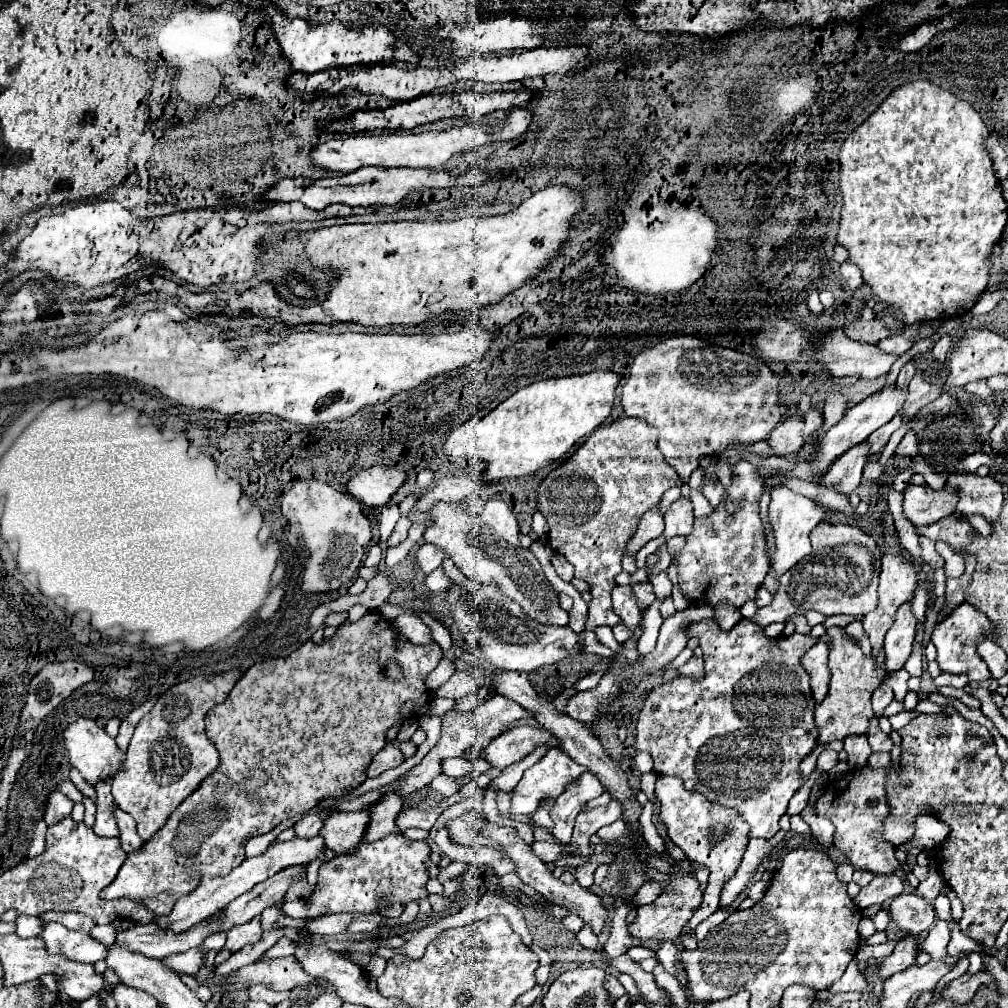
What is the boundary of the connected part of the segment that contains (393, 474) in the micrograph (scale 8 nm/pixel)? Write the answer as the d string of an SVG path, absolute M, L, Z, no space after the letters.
M373 465L369 469L357 469L351 475L351 479L347 481L347 491L351 495L359 497L369 507L381 507L403 485L403 481L405 481L405 473L401 473L397 467L393 467L393 465Z

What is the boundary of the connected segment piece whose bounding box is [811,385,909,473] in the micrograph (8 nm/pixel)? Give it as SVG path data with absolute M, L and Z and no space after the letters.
M893 385L893 387L881 389L881 391L873 393L873 395L869 395L867 399L863 399L861 403L857 403L855 407L851 407L851 409L845 413L845 417L843 417L835 427L831 427L831 429L823 435L821 445L819 445L819 453L817 453L815 461L811 461L813 471L815 471L815 473L825 473L825 471L829 469L829 465L833 463L833 459L837 459L843 451L847 451L849 447L853 447L853 445L857 445L857 443L865 441L875 429L879 429L881 425L885 425L887 421L891 421L893 415L899 411L899 407L905 403L907 395L909 395L909 389L907 389L907 387L897 387L897 385Z

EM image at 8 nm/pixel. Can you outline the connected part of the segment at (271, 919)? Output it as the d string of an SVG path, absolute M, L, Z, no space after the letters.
M283 899L279 903L273 903L271 907L267 907L263 913L261 913L261 927L263 931L275 931L275 929L281 929L277 927L277 921L283 917Z

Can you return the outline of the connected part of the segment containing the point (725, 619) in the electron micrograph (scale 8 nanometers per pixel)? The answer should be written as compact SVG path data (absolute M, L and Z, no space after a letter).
M715 607L713 611L715 611L715 621L723 631L729 631L741 619L741 613L737 607Z

